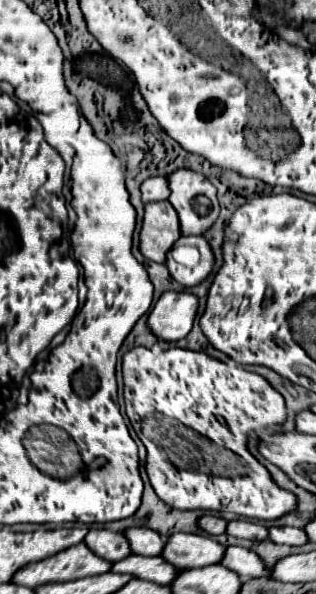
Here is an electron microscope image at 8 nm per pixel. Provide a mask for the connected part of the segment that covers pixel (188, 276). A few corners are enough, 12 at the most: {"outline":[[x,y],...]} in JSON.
{"outline":[[201,236],[179,238],[177,244],[197,246],[201,260],[195,268],[177,264],[167,254],[173,280],[197,286],[213,270],[213,252]]}

